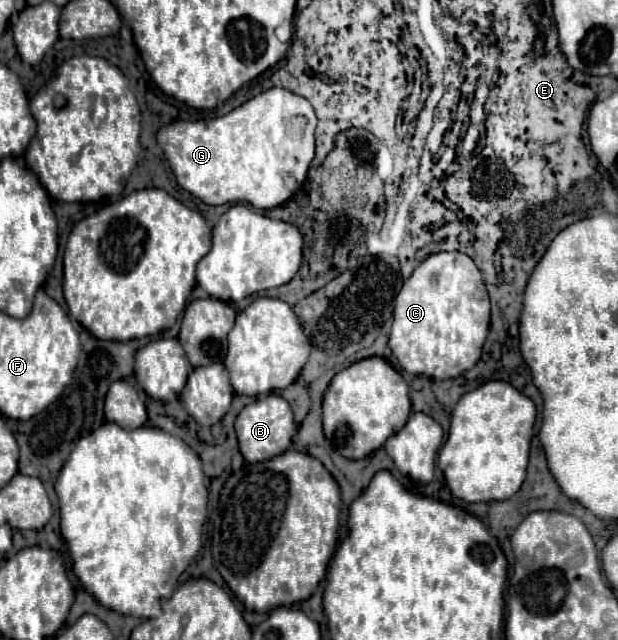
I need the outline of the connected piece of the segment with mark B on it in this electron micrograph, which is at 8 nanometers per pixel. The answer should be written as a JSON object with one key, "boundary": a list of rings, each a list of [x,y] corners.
{"boundary":[[[269,394],[263,400],[257,400],[257,402],[245,406],[235,420],[239,450],[245,458],[245,462],[249,462],[249,464],[269,460],[281,452],[289,450],[295,430],[297,430],[297,426],[293,422],[293,410],[291,410],[289,402],[285,398],[281,398],[279,394]]]}

